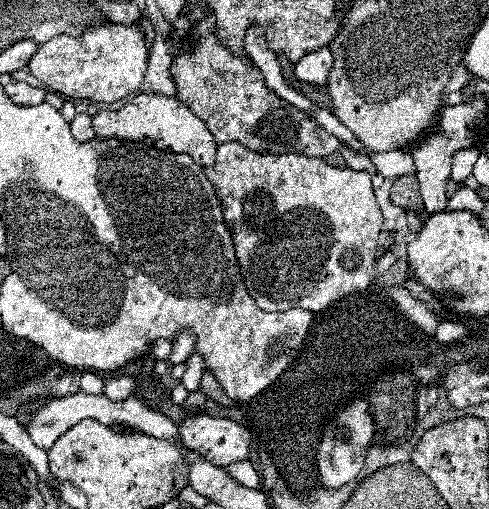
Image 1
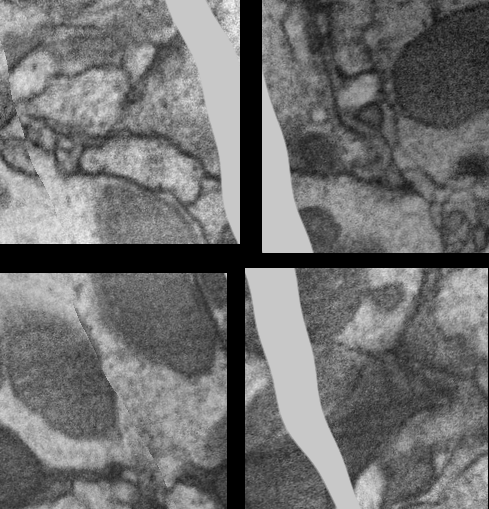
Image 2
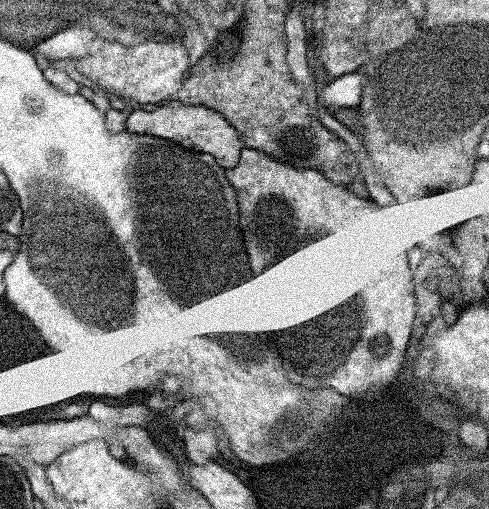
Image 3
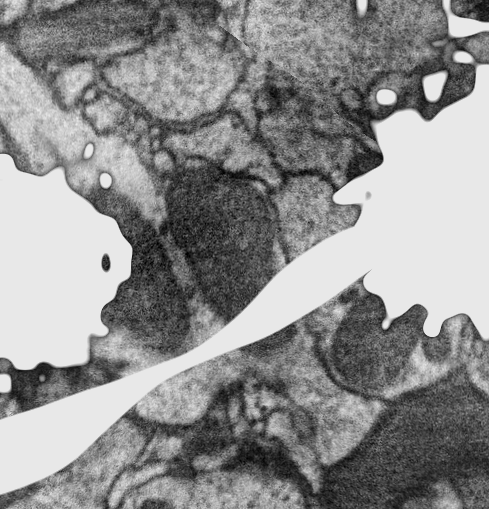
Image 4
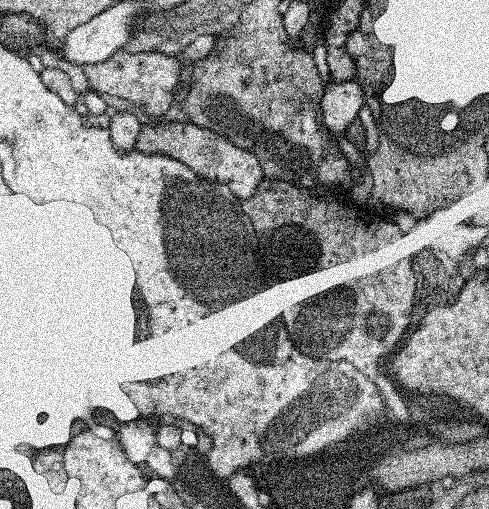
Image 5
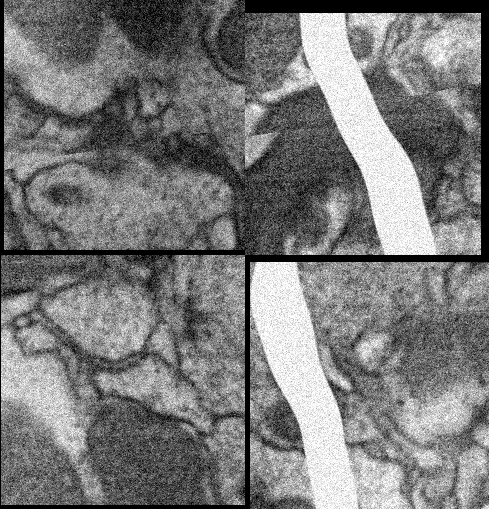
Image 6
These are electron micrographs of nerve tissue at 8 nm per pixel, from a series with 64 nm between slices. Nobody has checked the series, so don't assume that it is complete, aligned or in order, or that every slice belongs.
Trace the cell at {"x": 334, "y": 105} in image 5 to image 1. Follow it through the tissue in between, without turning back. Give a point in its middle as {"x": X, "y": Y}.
{"x": 313, "y": 67}

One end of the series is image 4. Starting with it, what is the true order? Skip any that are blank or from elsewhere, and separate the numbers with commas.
4, 6, 1, 3, 2, 5

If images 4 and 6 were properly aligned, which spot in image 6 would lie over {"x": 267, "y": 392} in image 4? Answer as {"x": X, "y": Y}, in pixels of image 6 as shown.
{"x": 159, "y": 87}

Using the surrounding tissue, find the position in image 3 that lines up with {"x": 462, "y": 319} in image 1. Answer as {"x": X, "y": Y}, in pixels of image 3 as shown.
{"x": 483, "y": 417}

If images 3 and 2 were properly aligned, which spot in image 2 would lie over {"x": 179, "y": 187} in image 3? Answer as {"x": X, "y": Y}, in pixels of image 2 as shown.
{"x": 143, "y": 230}

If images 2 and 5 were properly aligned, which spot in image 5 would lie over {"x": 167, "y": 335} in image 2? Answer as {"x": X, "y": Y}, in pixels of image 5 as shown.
{"x": 224, "y": 294}

